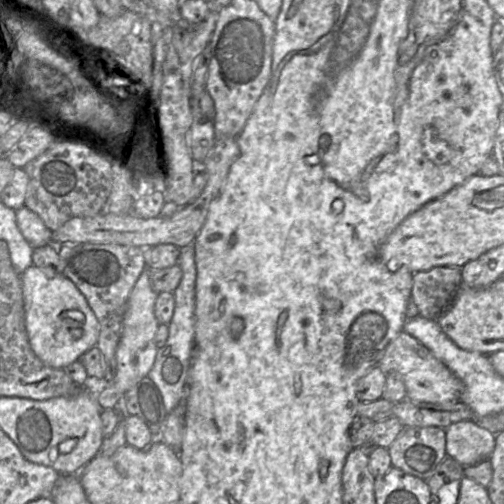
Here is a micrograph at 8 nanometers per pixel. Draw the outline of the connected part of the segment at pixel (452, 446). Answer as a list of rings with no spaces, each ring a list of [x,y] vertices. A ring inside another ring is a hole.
[[[474,420],[454,423],[446,431],[446,457],[455,459],[463,467],[475,465],[489,459],[495,448],[495,436],[485,428],[480,427]]]

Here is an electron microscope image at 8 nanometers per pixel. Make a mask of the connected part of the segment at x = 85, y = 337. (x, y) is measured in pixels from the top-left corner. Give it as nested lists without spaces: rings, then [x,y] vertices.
[[[35,265],[28,267],[20,277],[29,344],[45,365],[64,369],[96,346],[98,320],[72,281],[63,274],[47,274]]]

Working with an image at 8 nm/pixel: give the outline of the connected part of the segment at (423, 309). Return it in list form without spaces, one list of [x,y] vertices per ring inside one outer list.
[[[437,266],[427,271],[414,273],[411,299],[417,306],[418,315],[429,320],[436,320],[453,303],[461,283],[459,267]]]

